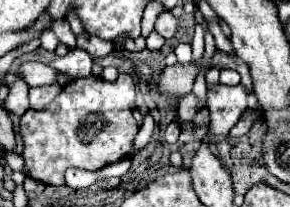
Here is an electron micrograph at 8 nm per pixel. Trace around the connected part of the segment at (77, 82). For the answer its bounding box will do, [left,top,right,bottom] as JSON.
[21,73,139,185]

